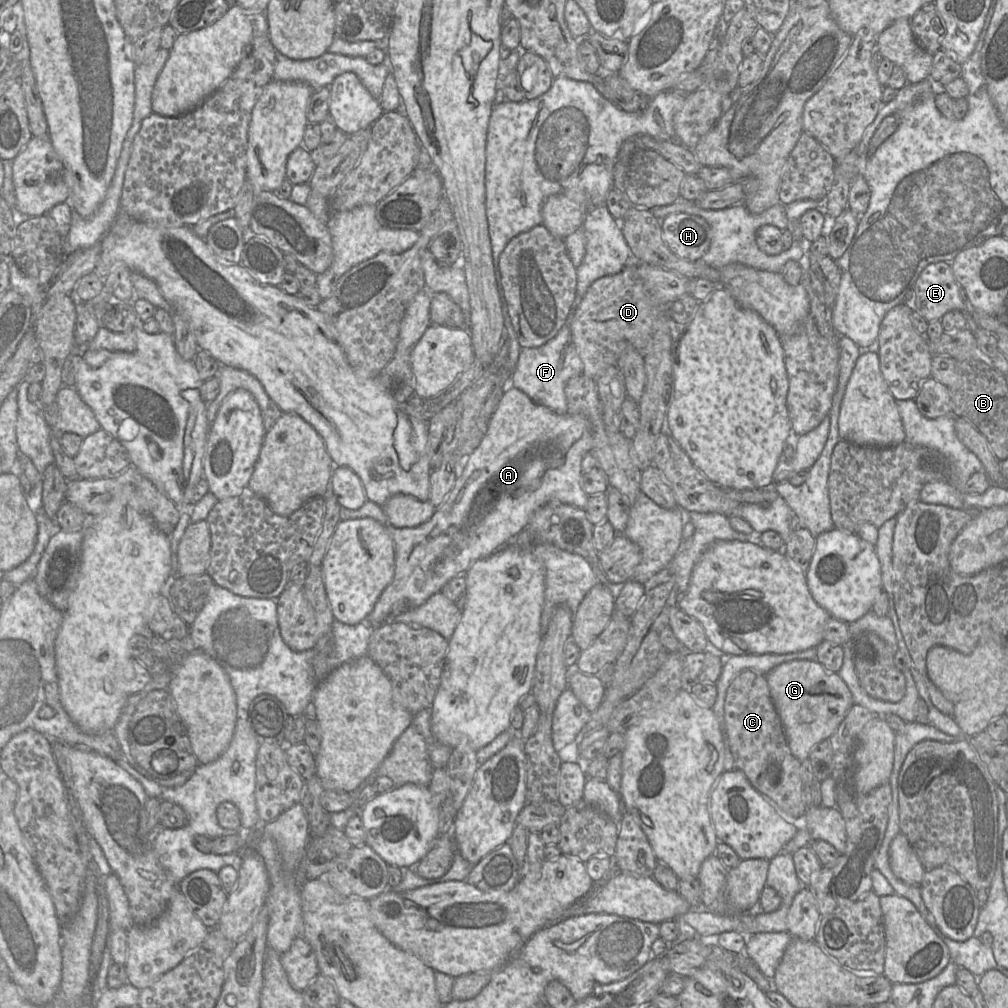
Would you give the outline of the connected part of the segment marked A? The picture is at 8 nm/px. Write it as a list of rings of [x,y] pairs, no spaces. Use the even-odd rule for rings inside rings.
[[[515,387],[507,390],[490,419],[480,445],[465,460],[462,476],[456,479],[452,490],[433,516],[413,528],[387,525],[395,547],[394,576],[377,599],[367,623],[375,627],[422,605],[451,579],[464,575],[474,562],[508,544],[527,527],[533,514],[544,504],[559,501],[585,509],[589,496],[581,487],[581,463],[585,455],[590,453],[592,441],[591,425],[583,416],[557,414],[537,404]]]

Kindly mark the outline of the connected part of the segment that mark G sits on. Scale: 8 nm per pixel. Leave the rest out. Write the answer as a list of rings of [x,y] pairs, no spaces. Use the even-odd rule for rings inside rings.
[[[817,660],[784,662],[765,677],[789,749],[799,761],[808,759],[817,743],[833,735],[854,704],[851,692],[840,675],[828,672]]]

